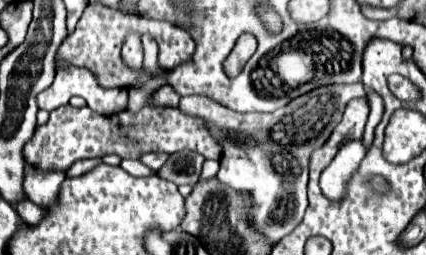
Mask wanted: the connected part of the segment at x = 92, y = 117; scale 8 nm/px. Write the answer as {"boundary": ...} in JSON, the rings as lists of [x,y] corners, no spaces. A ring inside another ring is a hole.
{"boundary":[[[149,94],[149,98],[147,98],[147,102],[145,102],[145,106],[143,106],[143,108],[141,108],[141,110],[139,110],[139,112],[135,112],[135,114],[133,114],[133,112],[129,112],[129,110],[125,110],[125,112],[121,112],[121,114],[111,114],[111,116],[107,116],[107,120],[105,120],[105,116],[99,116],[99,114],[97,114],[97,112],[93,112],[93,110],[87,110],[87,108],[75,108],[75,110],[73,110],[73,108],[63,108],[63,106],[61,106],[61,108],[57,108],[57,112],[55,112],[55,114],[57,114],[57,118],[53,118],[53,116],[49,116],[49,118],[51,118],[51,120],[47,120],[47,122],[45,122],[45,124],[41,124],[41,126],[37,126],[37,128],[35,128],[35,134],[33,134],[33,138],[31,138],[31,140],[27,140],[27,144],[25,144],[25,146],[23,146],[23,158],[25,158],[25,162],[27,162],[27,164],[31,164],[31,166],[33,166],[33,168],[37,168],[37,170],[61,170],[61,172],[67,172],[67,170],[69,170],[69,168],[71,168],[71,166],[73,166],[73,164],[75,164],[75,162],[77,162],[77,160],[85,160],[85,158],[103,158],[103,156],[107,156],[107,154],[117,154],[117,156],[119,156],[119,158],[139,158],[139,156],[143,156],[143,154],[149,154],[149,152],[169,152],[169,154],[175,154],[175,152],[181,152],[181,150],[193,150],[193,152],[199,152],[199,154],[201,154],[201,156],[205,156],[205,158],[211,158],[211,160],[219,160],[219,158],[221,158],[221,142],[219,142],[219,140],[217,140],[217,138],[215,138],[215,136],[213,136],[213,134],[211,134],[211,132],[209,132],[209,129],[208,129],[208,128],[209,128],[209,126],[207,126],[207,124],[206,124],[206,122],[205,122],[205,121],[204,121],[204,120],[203,120],[203,119],[201,119],[201,118],[198,118],[198,117],[191,117],[191,116],[188,116],[188,115],[187,115],[187,114],[185,114],[185,112],[181,112],[181,110],[179,110],[179,108],[171,108],[171,106],[159,106],[159,104],[155,104],[155,100],[153,100],[153,94]],[[75,122],[81,122],[81,128],[79,128],[79,130],[77,130],[77,128],[75,128]],[[59,130],[65,130],[65,138],[39,138],[39,136],[41,136],[41,134],[43,134],[43,136],[49,136],[49,134],[59,134]]]}

